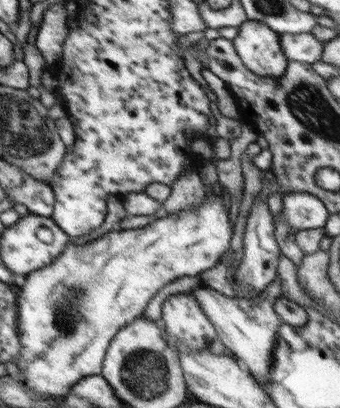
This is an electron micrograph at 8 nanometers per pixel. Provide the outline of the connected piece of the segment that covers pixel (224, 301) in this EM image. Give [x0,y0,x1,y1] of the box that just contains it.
[191,278,282,384]

